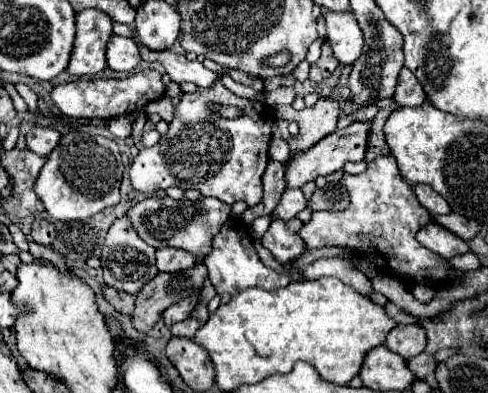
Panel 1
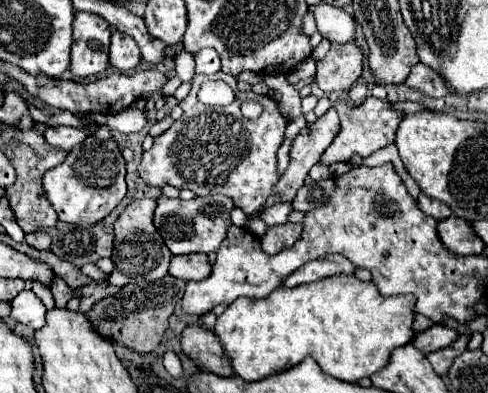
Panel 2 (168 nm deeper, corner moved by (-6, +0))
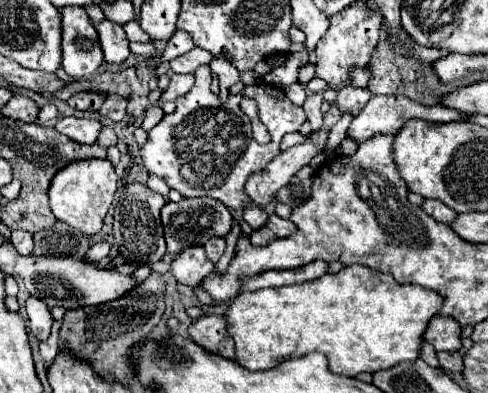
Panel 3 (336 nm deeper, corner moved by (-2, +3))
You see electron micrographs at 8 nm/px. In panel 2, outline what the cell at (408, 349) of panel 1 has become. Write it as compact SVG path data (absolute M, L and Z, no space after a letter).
M432 325L430 329L418 333L414 337L414 345L422 351L422 353L432 353L432 351L438 351L438 349L444 349L448 347L450 343L454 343L458 339L458 331L452 329L452 327L446 327L446 325Z

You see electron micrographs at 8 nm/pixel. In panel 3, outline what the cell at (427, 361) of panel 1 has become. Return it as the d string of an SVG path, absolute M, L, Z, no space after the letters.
M438 352L438 362L444 372L460 372L462 370L462 354L460 352Z

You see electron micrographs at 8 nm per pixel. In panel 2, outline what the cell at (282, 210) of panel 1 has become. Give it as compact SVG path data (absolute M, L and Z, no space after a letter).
M276 203L276 205L268 207L268 209L264 209L264 211L260 213L260 219L262 219L268 227L272 227L272 225L282 225L282 223L288 221L290 211L292 211L292 207L290 207L288 203Z

